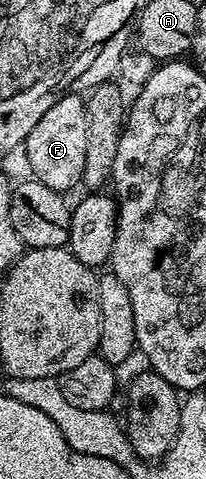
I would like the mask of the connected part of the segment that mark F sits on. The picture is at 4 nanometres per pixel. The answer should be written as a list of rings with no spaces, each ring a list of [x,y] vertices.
[[[77,93],[62,95],[43,117],[39,117],[39,125],[31,129],[25,138],[23,152],[29,162],[32,178],[62,193],[80,184],[83,173],[83,160],[87,158],[87,125],[89,124],[89,109],[84,98]]]

